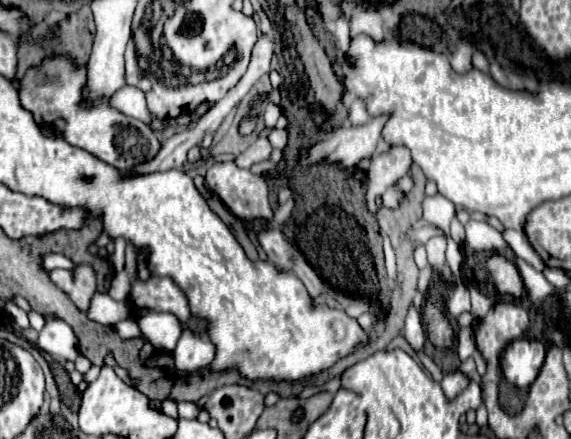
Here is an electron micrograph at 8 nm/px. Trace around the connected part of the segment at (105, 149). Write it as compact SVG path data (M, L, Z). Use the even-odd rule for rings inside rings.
M68 57L44 59L40 67L28 69L24 79L20 81L20 103L36 117L40 125L44 125L46 133L52 133L52 129L60 129L68 143L92 153L94 157L110 163L116 169L130 169L140 163L152 161L160 151L160 141L146 123L126 117L120 111L108 107L106 97L92 101L92 109L80 109L80 101L84 99L80 93L80 89L84 89L84 69L86 67L76 67Z

